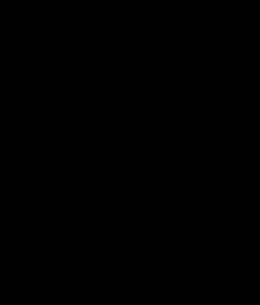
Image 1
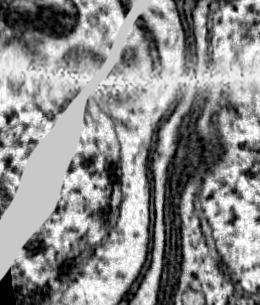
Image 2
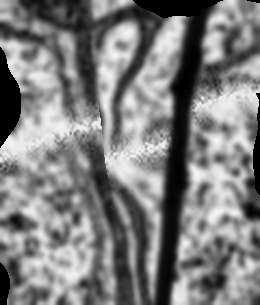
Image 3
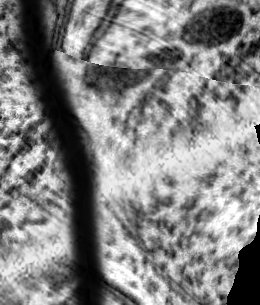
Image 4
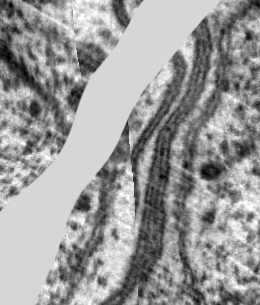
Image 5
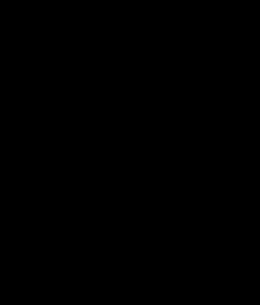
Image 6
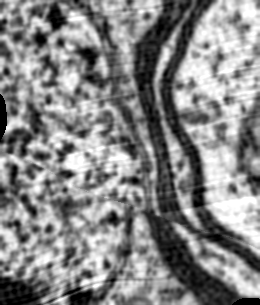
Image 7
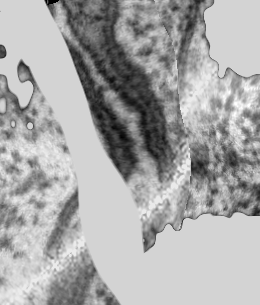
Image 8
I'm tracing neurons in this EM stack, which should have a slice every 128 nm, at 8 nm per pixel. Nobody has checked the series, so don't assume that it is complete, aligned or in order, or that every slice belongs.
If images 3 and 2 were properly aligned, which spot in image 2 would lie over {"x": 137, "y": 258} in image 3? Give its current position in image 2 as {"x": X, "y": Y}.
{"x": 146, "y": 188}

